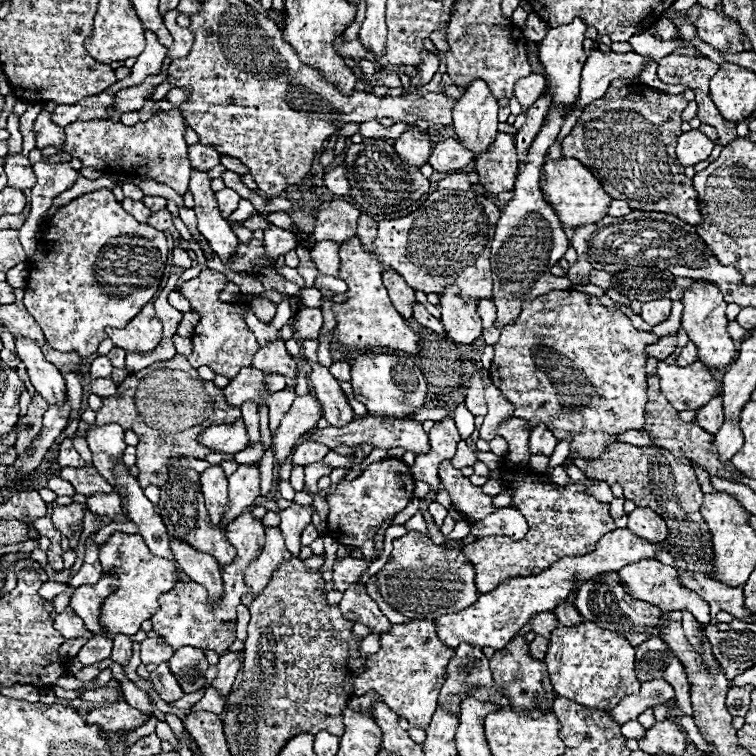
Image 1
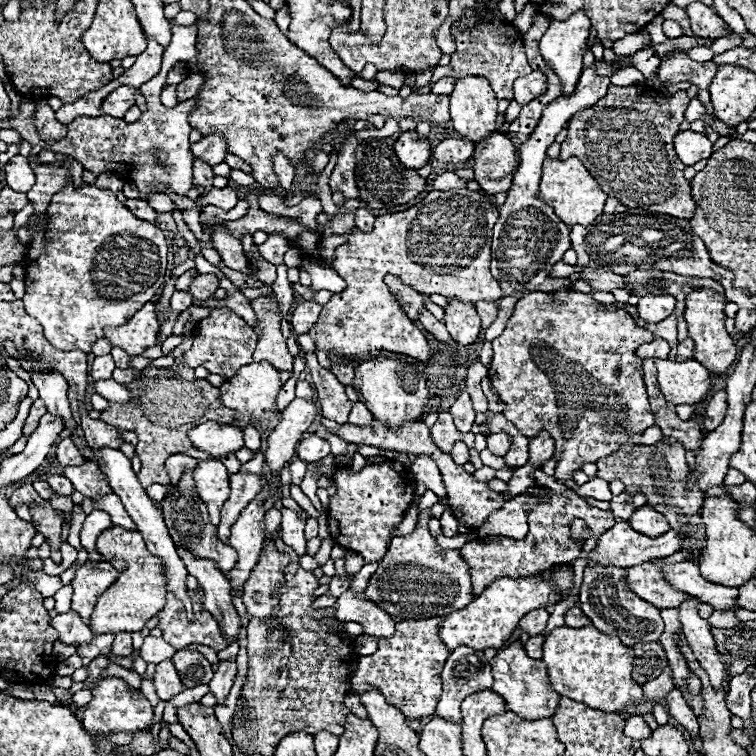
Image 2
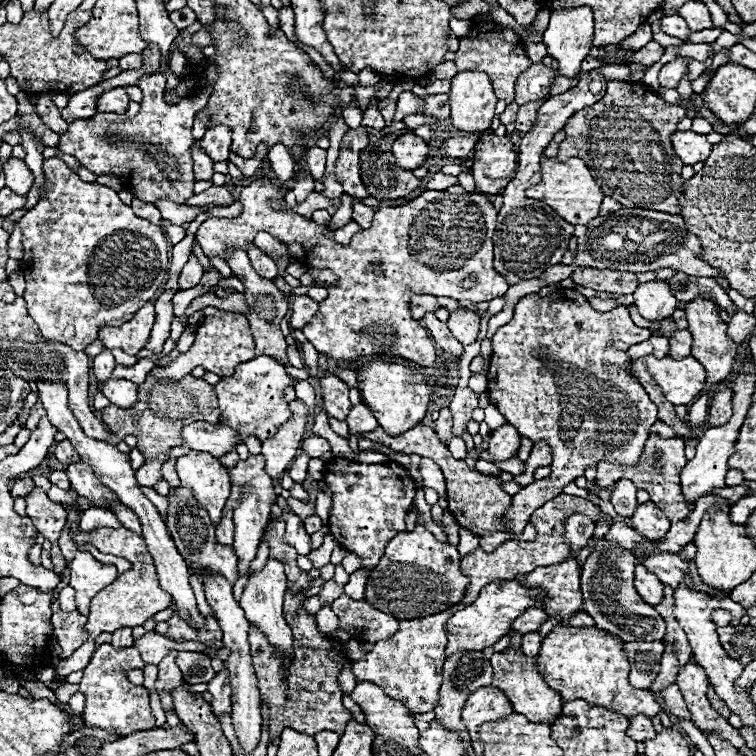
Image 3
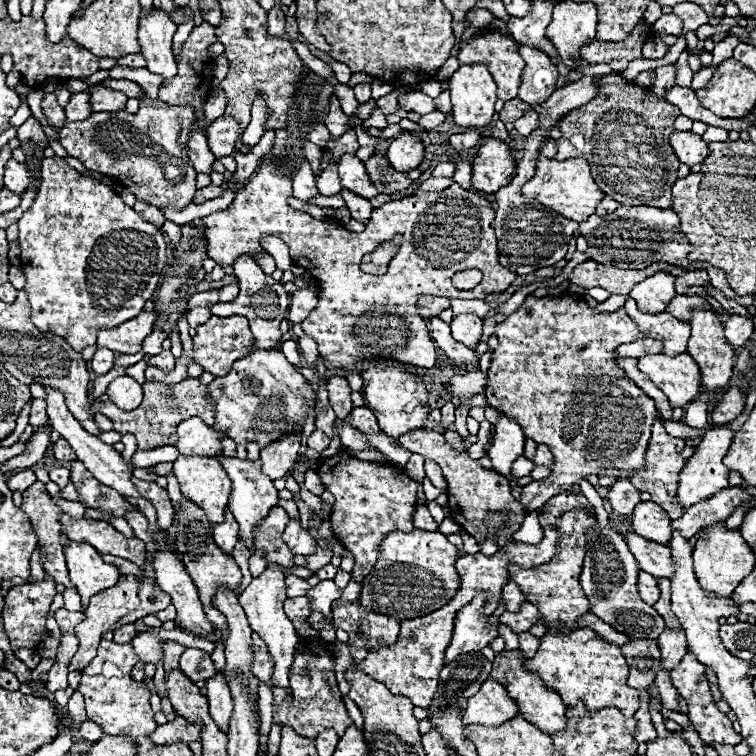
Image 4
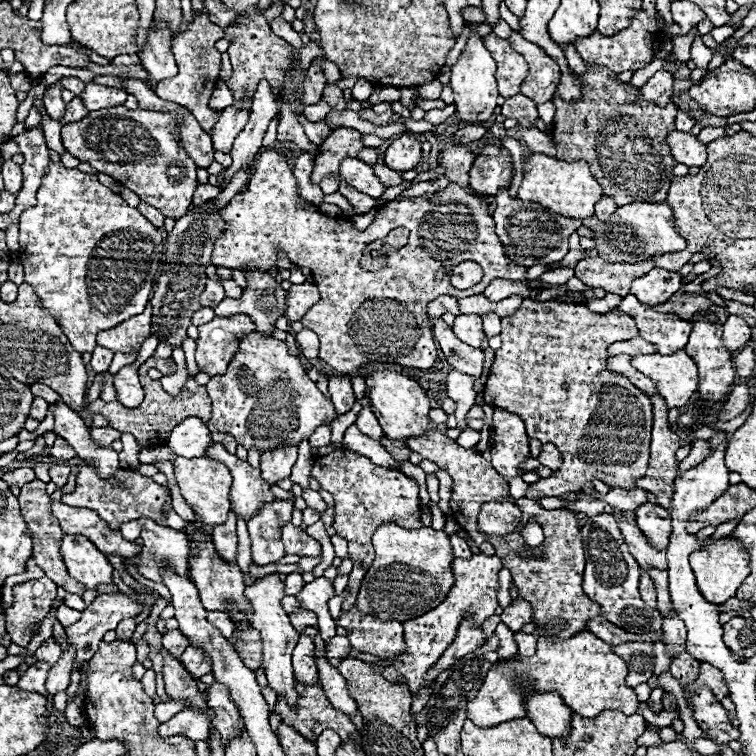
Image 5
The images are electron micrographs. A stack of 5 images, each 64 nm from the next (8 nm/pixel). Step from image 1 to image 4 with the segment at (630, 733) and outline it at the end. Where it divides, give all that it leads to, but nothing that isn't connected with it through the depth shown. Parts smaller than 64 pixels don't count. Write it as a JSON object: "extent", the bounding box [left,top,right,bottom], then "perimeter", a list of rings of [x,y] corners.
{"extent":[634,688,658,742],"perimeter":[[[644,688],[640,690],[642,694],[642,702],[640,702],[640,710],[636,712],[636,718],[638,718],[638,732],[634,734],[636,742],[648,742],[648,740],[656,740],[658,734],[656,734],[656,728],[650,720],[650,714],[648,714],[648,700],[650,700],[650,692]]]}

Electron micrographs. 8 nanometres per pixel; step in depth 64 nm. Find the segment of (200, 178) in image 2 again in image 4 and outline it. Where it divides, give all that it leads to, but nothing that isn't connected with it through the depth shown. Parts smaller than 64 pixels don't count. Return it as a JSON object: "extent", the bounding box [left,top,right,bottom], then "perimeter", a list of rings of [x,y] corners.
{"extent":[186,126,216,174],"perimeter":[[[192,126],[186,150],[188,150],[190,162],[194,164],[196,172],[204,172],[204,174],[212,172],[212,164],[214,164],[216,158],[214,158],[214,154],[208,148],[208,138],[206,138],[204,130],[198,130],[196,126]]]}

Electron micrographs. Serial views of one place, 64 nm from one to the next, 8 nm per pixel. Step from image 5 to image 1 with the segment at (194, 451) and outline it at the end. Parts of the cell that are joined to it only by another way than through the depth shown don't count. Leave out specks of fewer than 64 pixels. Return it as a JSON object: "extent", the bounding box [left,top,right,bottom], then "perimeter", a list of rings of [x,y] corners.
{"extent":[196,418,248,454],"perimeter":[[[242,418],[232,424],[208,426],[198,434],[196,440],[202,446],[210,448],[212,452],[222,452],[222,454],[236,454],[248,448],[248,436],[246,436],[246,426]]]}

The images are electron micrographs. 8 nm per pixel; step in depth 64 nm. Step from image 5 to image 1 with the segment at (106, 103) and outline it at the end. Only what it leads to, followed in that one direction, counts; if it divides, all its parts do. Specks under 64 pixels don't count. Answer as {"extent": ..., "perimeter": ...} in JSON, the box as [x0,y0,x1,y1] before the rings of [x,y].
{"extent":[112,59,170,120],"perimeter":[[[165,59],[163,66],[161,68],[160,74],[158,76],[150,76],[146,78],[142,84],[138,86],[132,86],[132,88],[124,88],[120,90],[118,94],[114,94],[114,108],[112,108],[112,118],[118,120],[124,112],[132,112],[132,110],[140,110],[144,100],[150,96],[150,90],[164,82],[168,76],[168,66],[170,65],[170,60]]]}

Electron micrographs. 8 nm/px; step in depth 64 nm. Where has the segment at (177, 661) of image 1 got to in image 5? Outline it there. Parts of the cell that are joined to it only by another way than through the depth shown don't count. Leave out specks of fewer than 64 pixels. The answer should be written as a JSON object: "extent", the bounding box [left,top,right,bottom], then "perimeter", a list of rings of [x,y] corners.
{"extent":[180,646,212,678],"perimeter":[[[188,646],[184,650],[184,654],[180,656],[180,660],[186,666],[186,670],[192,674],[192,678],[202,678],[204,674],[212,672],[212,660],[210,660],[210,656],[204,654],[202,650],[194,648],[194,646]]]}

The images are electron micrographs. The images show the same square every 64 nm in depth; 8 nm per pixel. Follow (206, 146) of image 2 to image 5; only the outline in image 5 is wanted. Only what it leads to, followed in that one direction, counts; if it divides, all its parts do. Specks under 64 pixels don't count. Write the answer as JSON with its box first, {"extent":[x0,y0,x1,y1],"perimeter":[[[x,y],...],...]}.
{"extent":[212,106,248,152],"perimeter":[[[228,106],[218,124],[212,130],[212,142],[214,142],[214,150],[220,152],[230,152],[234,138],[238,136],[238,132],[242,132],[242,128],[246,126],[248,120],[248,110],[242,106]]]}

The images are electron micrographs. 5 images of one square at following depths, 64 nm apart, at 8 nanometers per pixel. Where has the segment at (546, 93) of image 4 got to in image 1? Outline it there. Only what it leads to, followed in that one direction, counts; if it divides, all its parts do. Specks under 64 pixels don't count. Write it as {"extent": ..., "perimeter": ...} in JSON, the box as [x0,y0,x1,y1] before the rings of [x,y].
{"extent":[514,74,546,110],"perimeter":[[[530,74],[530,76],[522,78],[522,80],[518,80],[514,88],[516,88],[516,92],[514,92],[516,100],[526,110],[526,108],[530,108],[544,94],[546,78],[542,74]]]}

